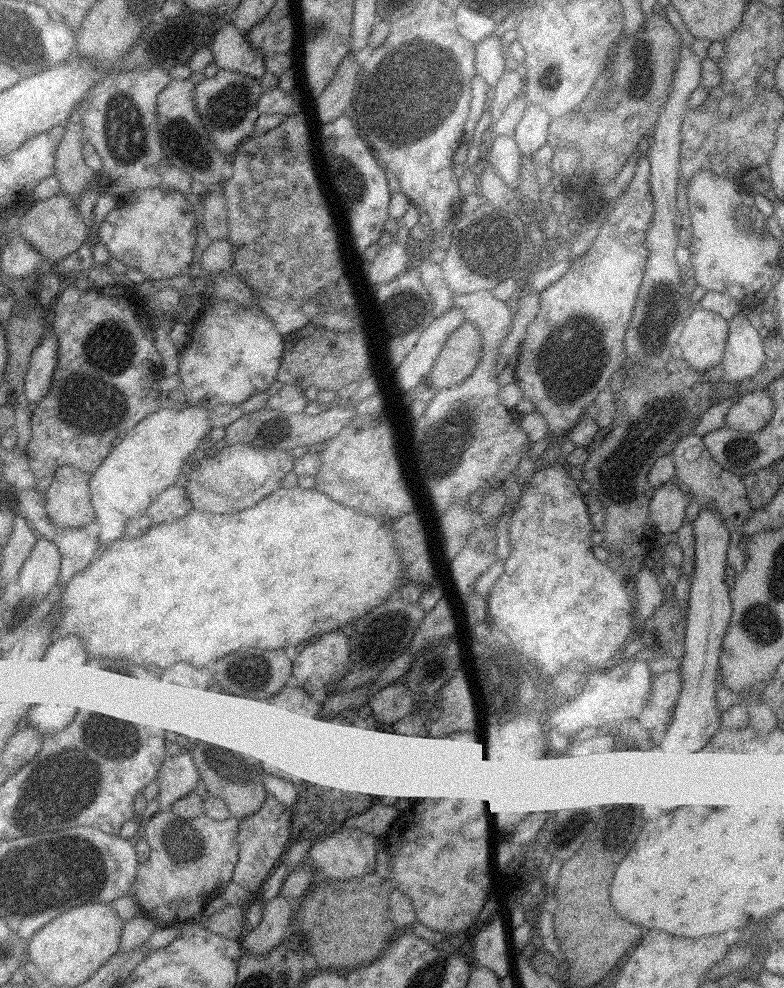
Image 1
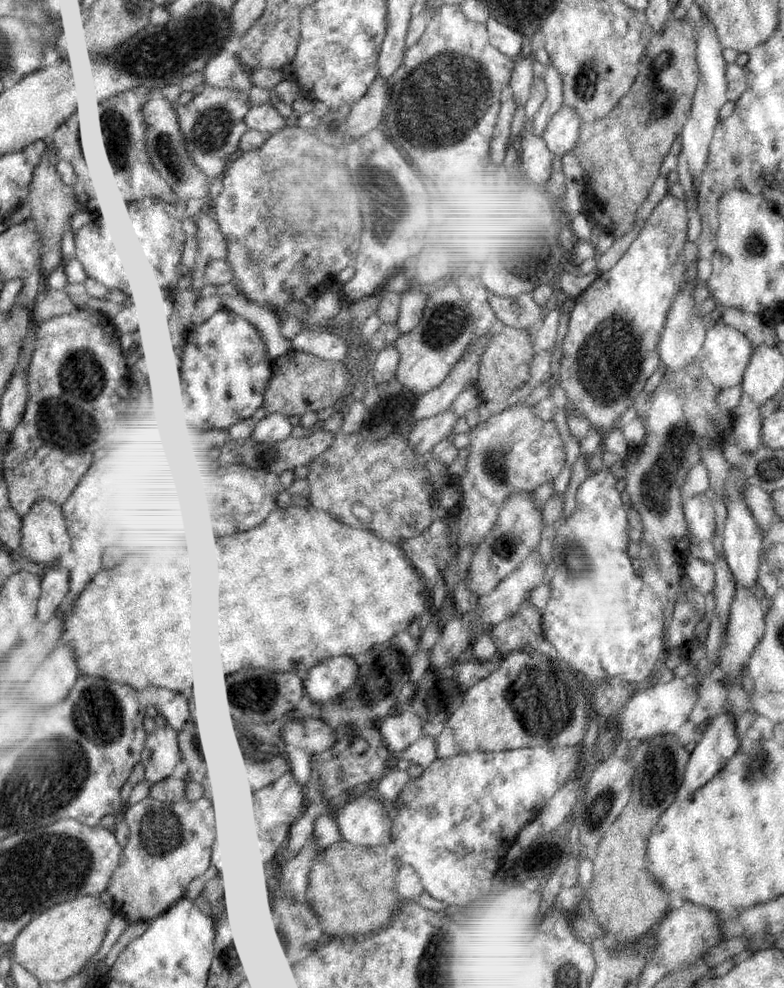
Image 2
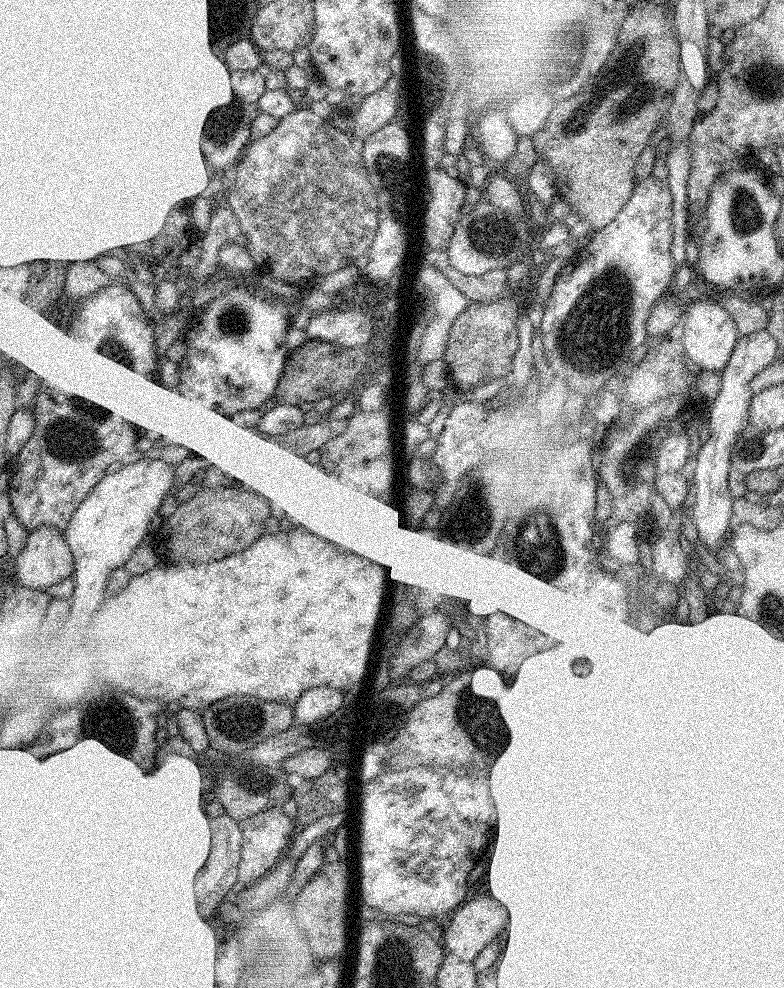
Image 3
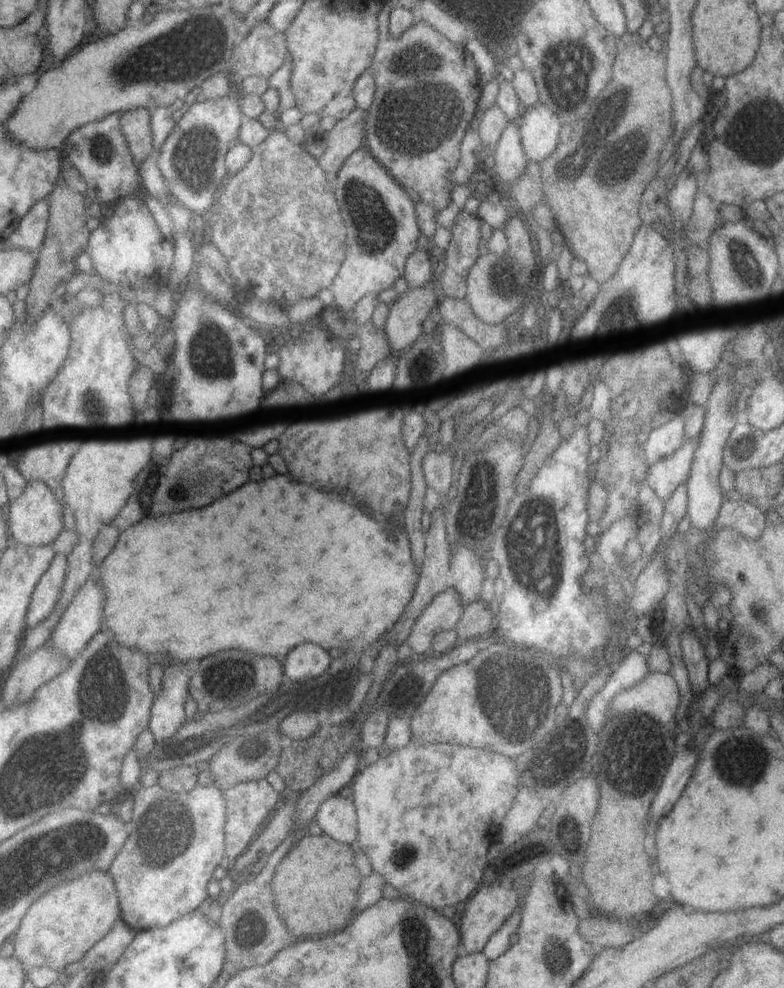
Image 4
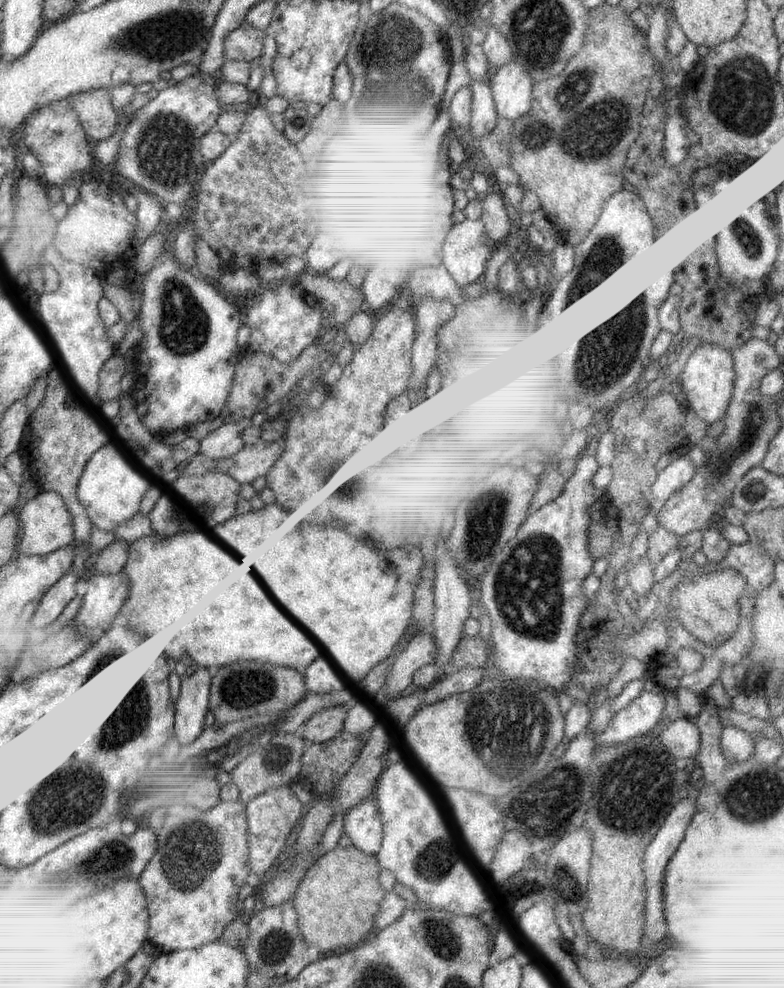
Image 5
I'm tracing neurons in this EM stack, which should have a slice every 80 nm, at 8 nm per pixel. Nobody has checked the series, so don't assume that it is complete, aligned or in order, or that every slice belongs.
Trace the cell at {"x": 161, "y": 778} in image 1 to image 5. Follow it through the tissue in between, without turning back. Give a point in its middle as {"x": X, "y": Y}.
{"x": 193, "y": 700}

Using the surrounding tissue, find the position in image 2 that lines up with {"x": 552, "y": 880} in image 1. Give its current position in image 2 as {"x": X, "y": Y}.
{"x": 586, "y": 852}

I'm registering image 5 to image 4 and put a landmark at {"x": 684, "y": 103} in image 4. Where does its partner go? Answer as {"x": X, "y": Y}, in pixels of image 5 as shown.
{"x": 668, "y": 71}

